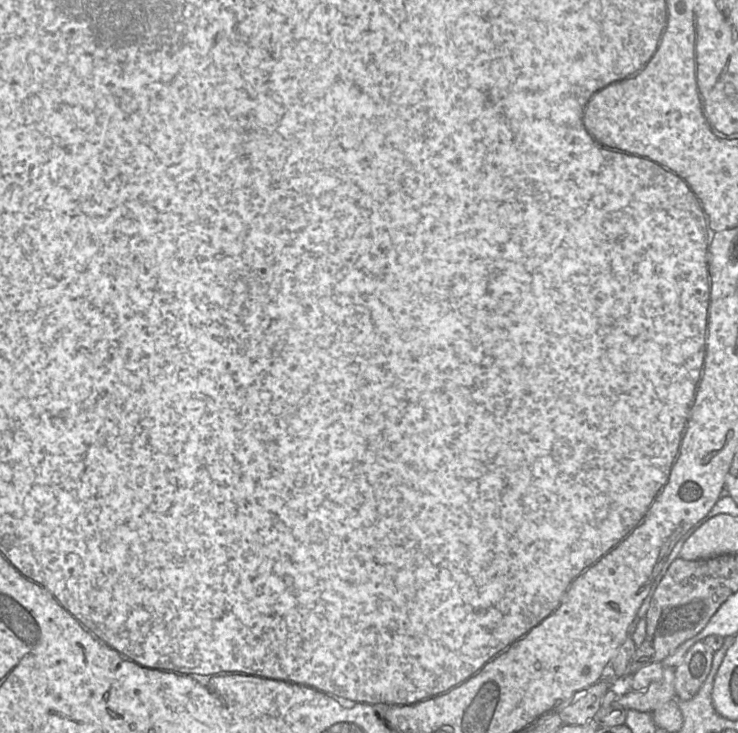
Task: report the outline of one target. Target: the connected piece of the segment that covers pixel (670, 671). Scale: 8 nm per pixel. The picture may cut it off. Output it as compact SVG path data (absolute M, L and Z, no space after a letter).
M664 667L662 678L651 683L643 691L629 691L615 700L611 706L616 709L636 710L652 713L663 704L677 700L674 689L675 668Z

